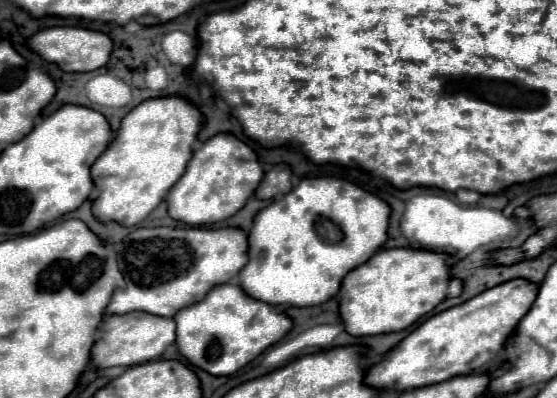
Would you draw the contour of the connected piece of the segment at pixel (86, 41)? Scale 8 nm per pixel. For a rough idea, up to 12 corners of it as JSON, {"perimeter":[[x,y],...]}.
{"perimeter":[[75,26],[45,28],[29,46],[65,72],[103,68],[113,40]]}

